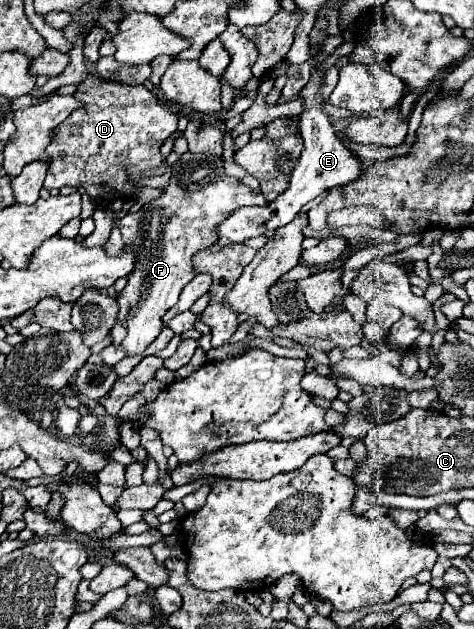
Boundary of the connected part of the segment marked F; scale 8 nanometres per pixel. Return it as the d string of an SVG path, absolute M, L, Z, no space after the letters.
M192 151L182 153L180 159L172 165L170 181L162 189L162 195L158 199L150 201L144 207L144 211L138 211L134 215L126 215L122 219L114 219L114 225L120 229L122 239L124 239L128 251L134 255L136 263L134 263L134 269L126 277L128 285L116 297L116 303L120 309L118 309L116 325L110 329L112 345L122 345L126 349L126 357L142 355L162 329L162 321L160 321L162 313L166 313L170 307L176 305L182 287L194 277L194 269L190 265L192 255L218 241L214 227L220 221L224 221L234 209L240 209L244 205L266 205L266 203L268 201L264 197L258 197L254 191L250 191L250 187L246 187L238 179L228 177L224 173L224 159L222 157L192 153Z

